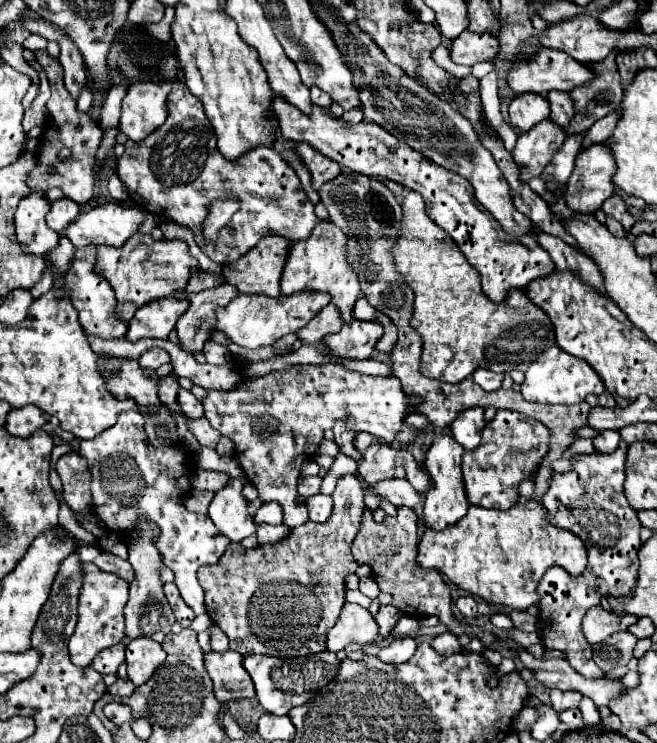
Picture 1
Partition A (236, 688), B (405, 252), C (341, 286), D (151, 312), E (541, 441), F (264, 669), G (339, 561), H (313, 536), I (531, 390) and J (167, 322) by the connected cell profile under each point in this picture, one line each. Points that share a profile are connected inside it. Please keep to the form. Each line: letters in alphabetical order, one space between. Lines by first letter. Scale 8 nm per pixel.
A
B
C
D J
E
F
G H
I

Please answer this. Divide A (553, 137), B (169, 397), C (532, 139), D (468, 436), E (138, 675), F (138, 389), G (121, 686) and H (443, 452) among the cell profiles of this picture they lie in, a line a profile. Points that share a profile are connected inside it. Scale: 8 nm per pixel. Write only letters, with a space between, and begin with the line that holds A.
A C
B
D
E
F
G
H

